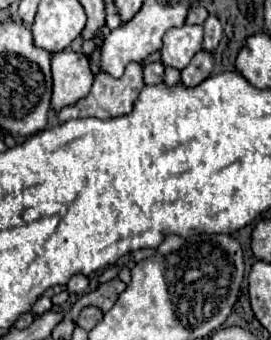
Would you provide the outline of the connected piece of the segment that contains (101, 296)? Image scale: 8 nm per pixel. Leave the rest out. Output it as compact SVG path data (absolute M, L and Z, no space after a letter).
M113 278L113 280L109 280L109 282L101 284L97 290L85 294L85 296L81 298L81 306L93 304L93 306L101 308L103 312L107 312L107 310L117 302L117 296L119 296L125 288L127 288L127 284L123 284L119 278Z

